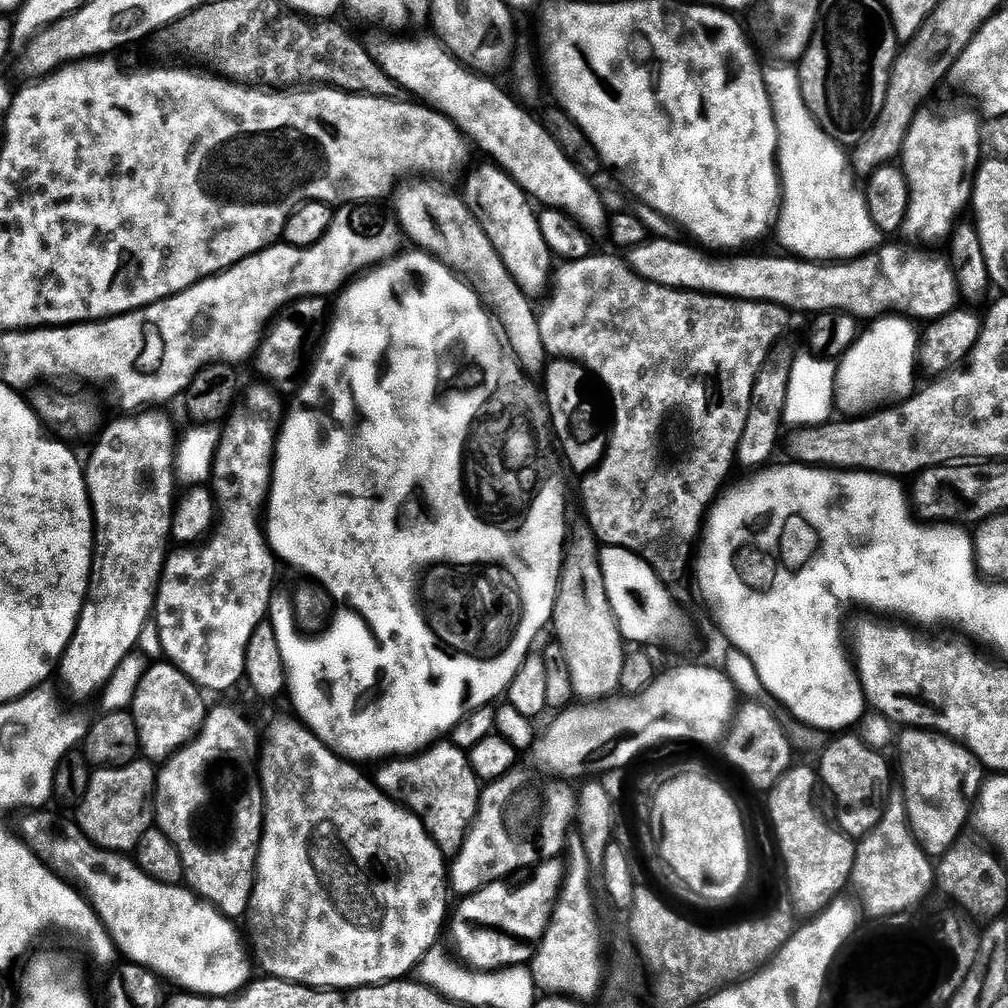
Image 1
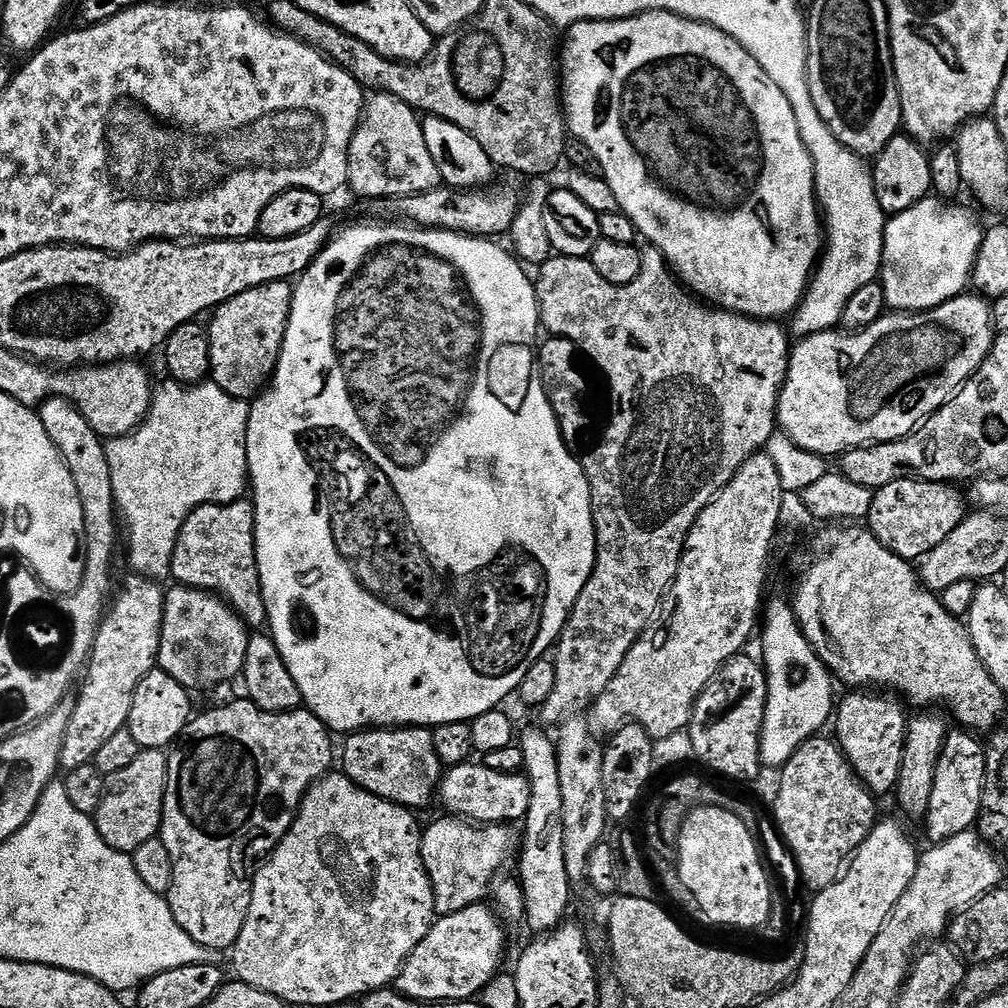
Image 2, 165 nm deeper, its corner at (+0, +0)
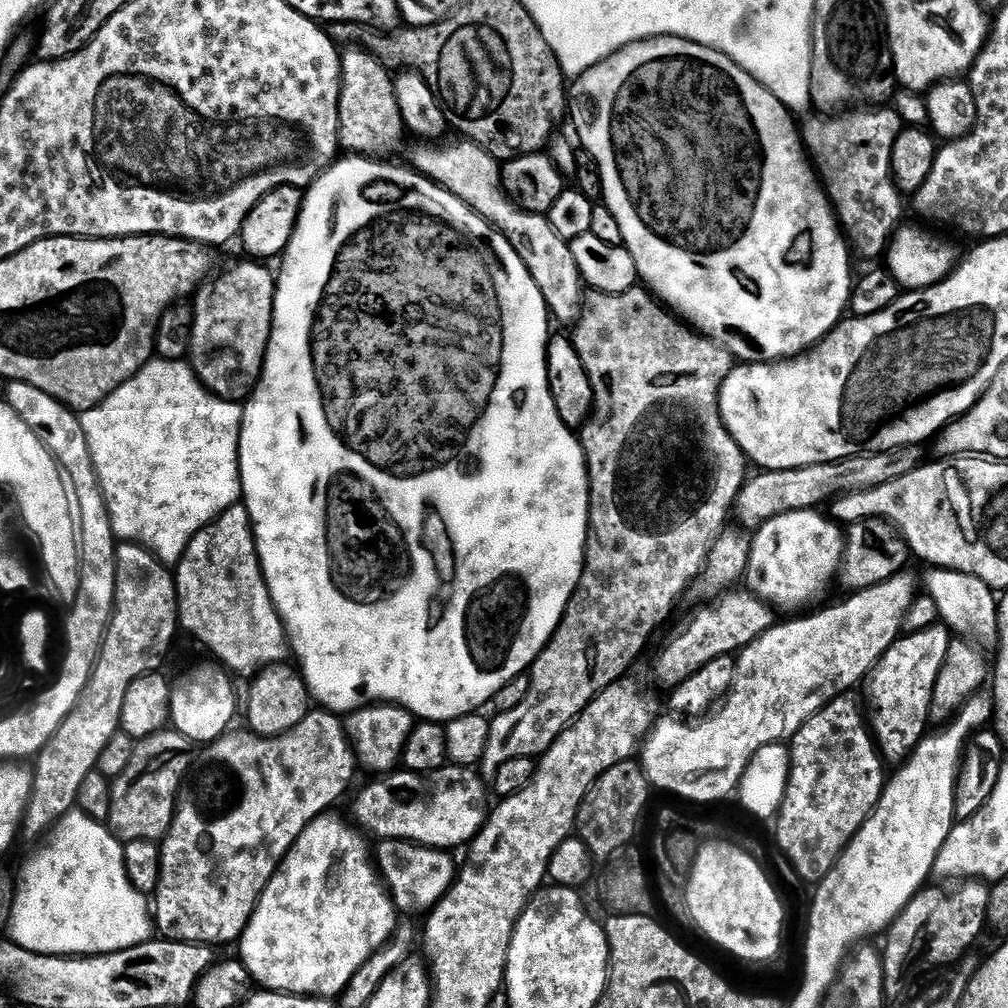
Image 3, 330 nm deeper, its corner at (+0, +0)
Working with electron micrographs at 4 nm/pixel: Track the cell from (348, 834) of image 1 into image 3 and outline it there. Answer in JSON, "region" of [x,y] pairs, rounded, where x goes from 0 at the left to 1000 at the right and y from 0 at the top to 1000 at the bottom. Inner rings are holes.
{"region":[[[322,808],[316,810],[315,813],[304,819],[304,823],[300,823],[300,827],[292,835],[292,839],[282,848],[282,854],[268,871],[264,883],[258,888],[258,894],[254,896],[252,907],[248,911],[241,929],[236,934],[236,939],[238,939],[236,951],[242,957],[247,969],[253,975],[254,972],[258,975],[255,977],[259,981],[268,984],[287,984],[293,988],[336,989],[337,985],[341,983],[341,979],[347,974],[347,970],[351,970],[351,966],[355,966],[357,959],[372,944],[376,944],[378,940],[385,937],[394,924],[392,921],[395,902],[390,890],[387,888],[386,882],[383,880],[382,874],[379,872],[378,866],[375,864],[374,858],[371,856],[370,846],[369,849],[365,846],[365,837],[361,834],[360,829],[362,826],[360,824],[357,824],[358,826],[352,825],[339,811],[329,809]]]}

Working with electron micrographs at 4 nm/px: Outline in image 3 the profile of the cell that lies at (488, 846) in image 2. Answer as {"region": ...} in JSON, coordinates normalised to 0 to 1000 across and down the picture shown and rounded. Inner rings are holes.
{"region":[[[378,832],[375,861],[383,872],[391,896],[398,906],[405,905],[409,897],[418,907],[432,901],[448,881],[454,868],[454,857],[448,854],[449,846],[438,841],[425,841],[409,833]]]}

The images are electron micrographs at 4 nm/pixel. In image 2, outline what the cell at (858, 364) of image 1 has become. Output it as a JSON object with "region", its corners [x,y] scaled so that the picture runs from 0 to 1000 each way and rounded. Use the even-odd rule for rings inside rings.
{"region":[[[922,194],[895,212],[880,217],[873,273],[880,307],[921,310],[953,293],[961,285],[977,232],[977,227],[965,214],[962,208]]]}

